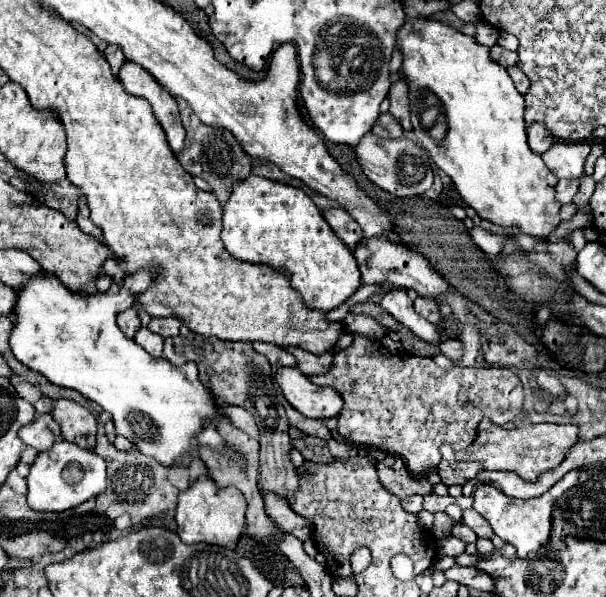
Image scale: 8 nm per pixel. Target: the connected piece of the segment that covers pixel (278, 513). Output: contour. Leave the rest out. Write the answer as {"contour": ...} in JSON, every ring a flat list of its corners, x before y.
{"contour":[[263,492,263,498,265,498,265,512,273,518,273,522,281,530,297,536,299,540,309,540,311,538,309,520,299,516,299,514,295,514,287,500,279,498,277,494,267,494,267,492]]}

